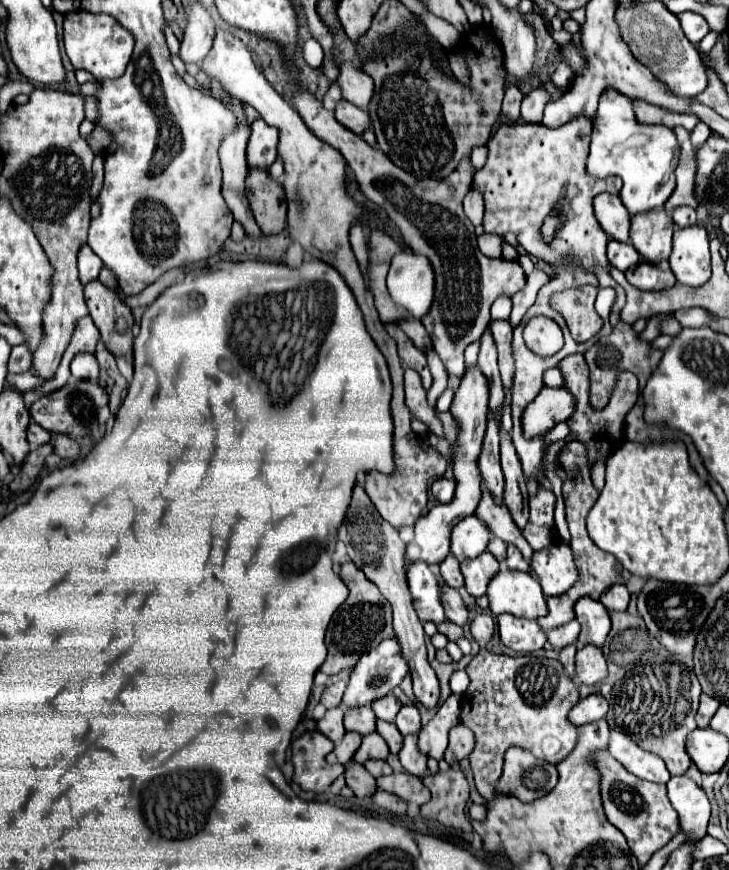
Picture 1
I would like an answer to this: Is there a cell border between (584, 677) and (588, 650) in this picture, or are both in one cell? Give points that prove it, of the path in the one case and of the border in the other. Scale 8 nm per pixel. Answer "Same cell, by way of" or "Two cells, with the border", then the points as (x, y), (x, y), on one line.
Same cell, by way of (583, 663)

